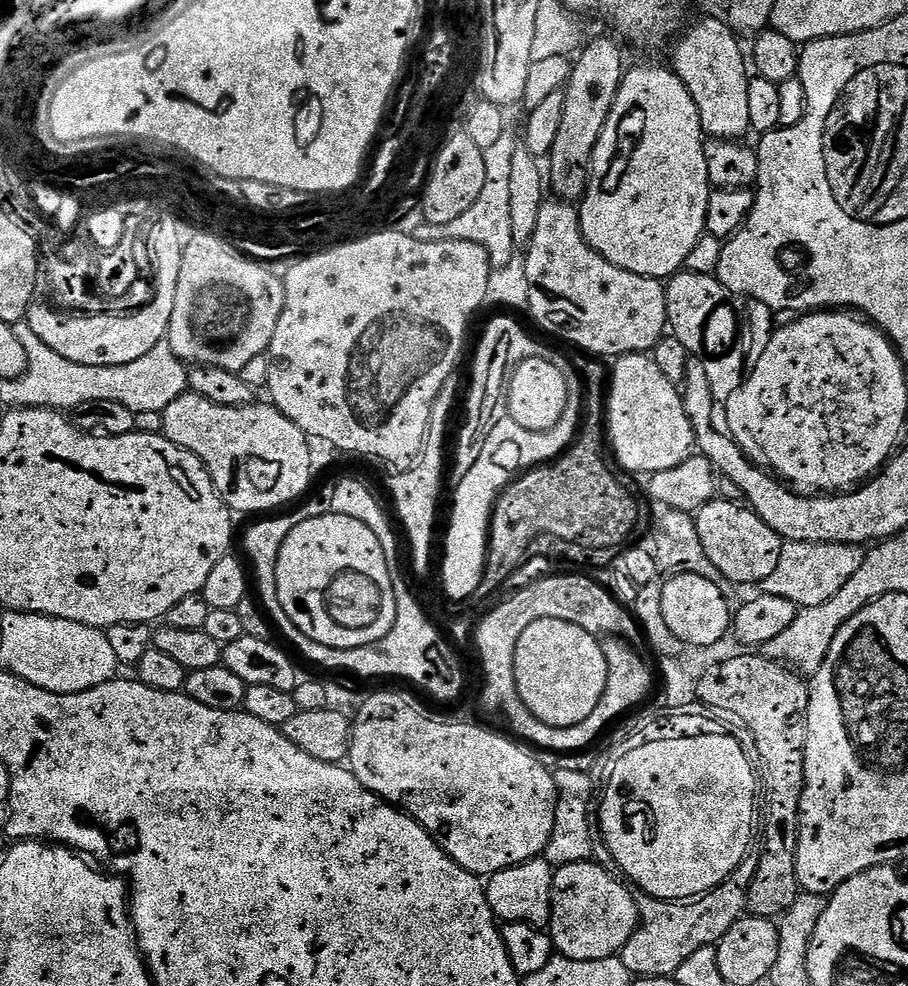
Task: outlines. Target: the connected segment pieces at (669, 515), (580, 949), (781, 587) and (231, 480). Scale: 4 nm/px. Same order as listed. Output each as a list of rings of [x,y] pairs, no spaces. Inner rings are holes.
[[[653,503],[651,507],[653,514],[656,515],[656,548],[654,547],[654,555],[657,578],[639,587],[637,599],[632,605],[632,612],[643,633],[645,630],[653,650],[661,655],[661,659],[665,660],[670,657],[683,656],[686,646],[672,633],[666,624],[666,618],[662,615],[664,578],[677,576],[678,574],[698,574],[718,585],[722,590],[722,594],[729,598],[735,597],[734,594],[738,592],[738,588],[737,585],[720,573],[718,566],[714,566],[714,562],[710,562],[705,548],[702,547],[702,538],[698,538],[696,518],[693,513],[674,510],[674,506],[666,506],[665,504]]]
[[[592,860],[574,862],[552,873],[552,947],[559,955],[578,962],[620,956],[640,922],[635,895],[628,893],[629,885],[619,884],[596,863]]]
[[[787,541],[782,550],[782,558],[778,558],[778,566],[770,578],[764,580],[763,595],[790,598],[797,609],[822,606],[822,602],[834,598],[834,594],[838,594],[838,590],[842,590],[842,586],[846,586],[854,574],[858,574],[865,555],[865,549],[859,544]]]
[[[185,394],[174,398],[174,402],[170,402],[170,406],[166,406],[162,434],[178,447],[194,453],[204,463],[204,468],[210,474],[217,494],[236,514],[240,514],[240,512],[268,514],[273,511],[271,508],[283,509],[283,504],[288,504],[291,500],[296,499],[299,501],[304,496],[302,494],[307,490],[308,483],[314,479],[314,473],[310,466],[308,435],[268,402],[265,404],[253,402],[246,406],[231,408],[230,406],[218,406],[204,396]]]

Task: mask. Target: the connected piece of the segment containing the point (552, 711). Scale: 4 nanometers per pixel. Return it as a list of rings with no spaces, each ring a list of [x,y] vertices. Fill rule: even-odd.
[[[539,620],[534,626],[526,626],[522,638],[518,638],[516,651],[516,681],[518,694],[522,702],[542,722],[551,727],[570,727],[583,725],[592,720],[594,708],[606,690],[607,664],[603,657],[601,641],[595,635],[588,633],[570,622],[556,620]]]

